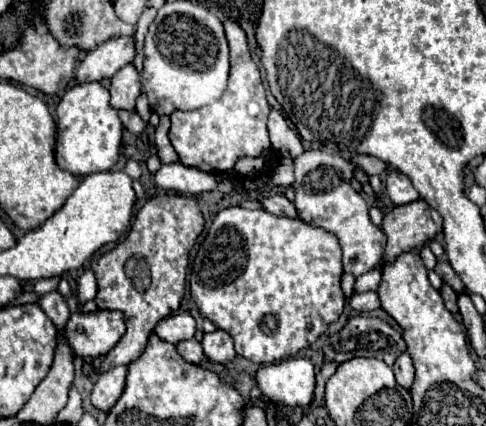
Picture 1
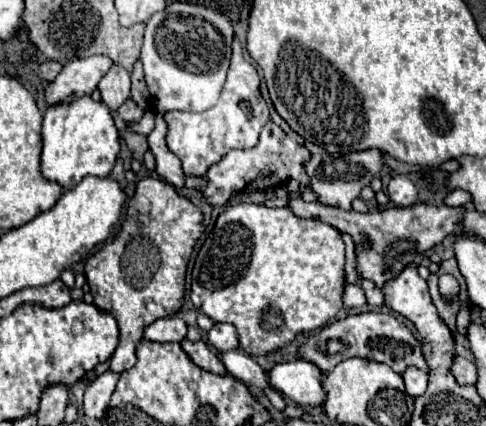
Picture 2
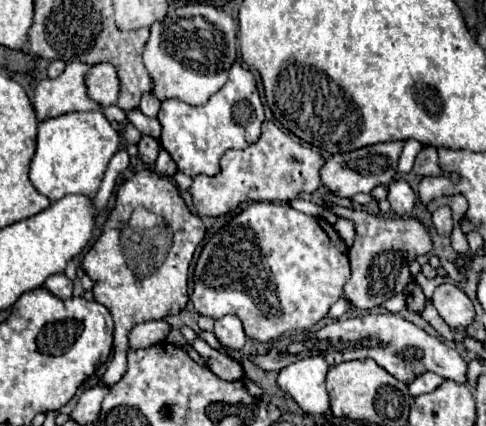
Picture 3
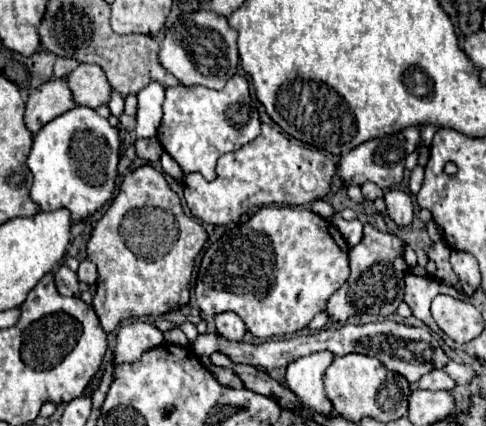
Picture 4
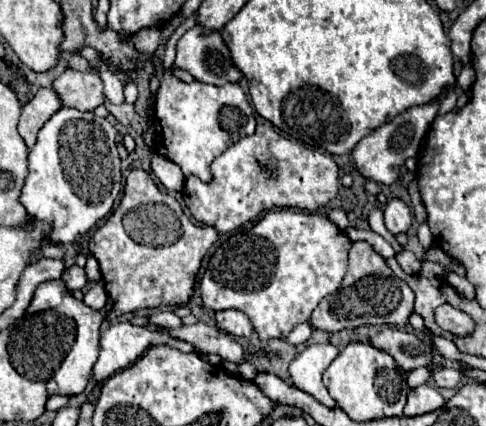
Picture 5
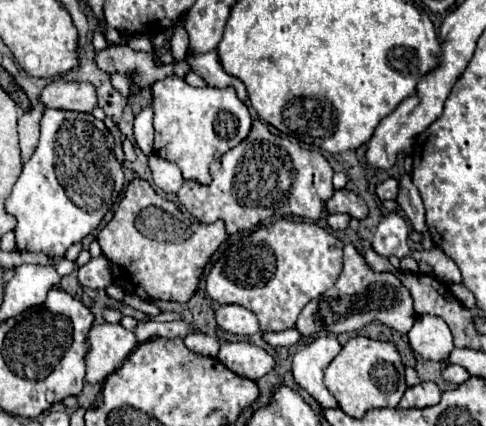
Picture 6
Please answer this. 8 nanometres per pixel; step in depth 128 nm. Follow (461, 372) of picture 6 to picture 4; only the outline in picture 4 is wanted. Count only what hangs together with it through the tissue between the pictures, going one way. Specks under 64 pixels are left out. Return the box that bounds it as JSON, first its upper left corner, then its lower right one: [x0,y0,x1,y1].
[420,370,456,390]

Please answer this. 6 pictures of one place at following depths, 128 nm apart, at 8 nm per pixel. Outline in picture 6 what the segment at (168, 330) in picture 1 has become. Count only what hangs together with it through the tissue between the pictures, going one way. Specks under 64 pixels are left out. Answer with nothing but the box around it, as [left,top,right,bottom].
[86,324,218,382]

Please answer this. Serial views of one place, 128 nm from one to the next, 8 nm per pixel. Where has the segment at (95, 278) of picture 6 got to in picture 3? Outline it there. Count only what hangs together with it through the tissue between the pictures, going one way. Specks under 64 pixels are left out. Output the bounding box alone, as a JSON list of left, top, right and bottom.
[44,274,72,298]

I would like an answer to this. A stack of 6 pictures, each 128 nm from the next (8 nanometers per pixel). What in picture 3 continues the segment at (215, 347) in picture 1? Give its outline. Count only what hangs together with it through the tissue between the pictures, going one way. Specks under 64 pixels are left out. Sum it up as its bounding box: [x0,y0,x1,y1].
[212,316,246,350]

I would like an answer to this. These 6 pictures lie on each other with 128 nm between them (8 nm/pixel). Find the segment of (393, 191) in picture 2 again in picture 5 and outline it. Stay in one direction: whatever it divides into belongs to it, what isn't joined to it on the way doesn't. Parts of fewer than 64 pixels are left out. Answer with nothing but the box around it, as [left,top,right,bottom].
[384,198,412,234]

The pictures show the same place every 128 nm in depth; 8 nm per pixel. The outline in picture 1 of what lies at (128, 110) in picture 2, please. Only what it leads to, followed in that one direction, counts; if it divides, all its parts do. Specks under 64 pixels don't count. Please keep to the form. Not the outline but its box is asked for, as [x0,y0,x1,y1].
[118,112,146,134]

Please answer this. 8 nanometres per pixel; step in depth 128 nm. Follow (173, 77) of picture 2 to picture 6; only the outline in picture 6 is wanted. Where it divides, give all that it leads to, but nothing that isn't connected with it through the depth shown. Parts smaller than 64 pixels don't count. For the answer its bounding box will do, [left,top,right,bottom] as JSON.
[186,50,246,100]

